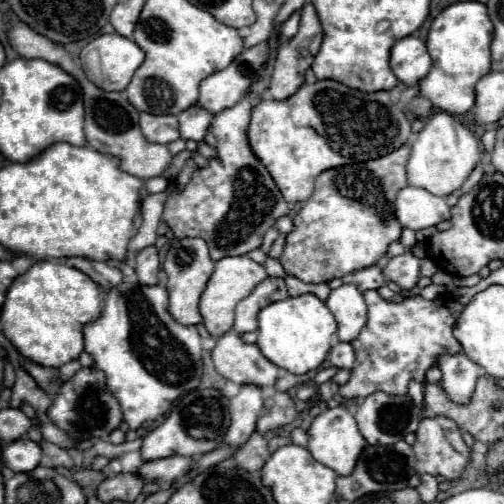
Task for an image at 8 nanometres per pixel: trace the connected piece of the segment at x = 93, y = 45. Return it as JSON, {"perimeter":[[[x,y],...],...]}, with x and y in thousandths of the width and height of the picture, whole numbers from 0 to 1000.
{"perimeter":[[[230,65],[198,69],[198,73],[183,77],[159,101],[159,125],[163,125],[163,137],[167,137],[171,153],[206,181],[246,181],[250,169],[258,165],[266,141],[282,129],[282,121],[286,121],[282,97],[262,77],[230,69]]]}

